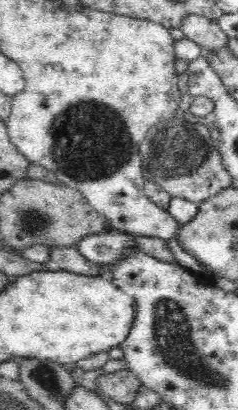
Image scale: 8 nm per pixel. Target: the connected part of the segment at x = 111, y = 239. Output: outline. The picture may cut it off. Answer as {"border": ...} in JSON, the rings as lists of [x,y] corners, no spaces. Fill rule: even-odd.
{"border":[[[111,230],[109,234],[85,236],[81,242],[77,242],[77,250],[83,258],[109,266],[115,260],[121,260],[129,246],[135,246],[135,236],[119,230]]]}

